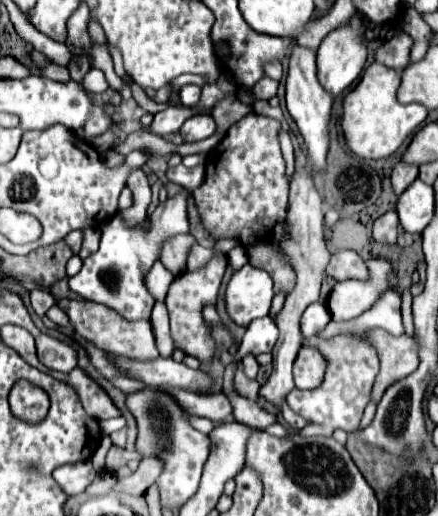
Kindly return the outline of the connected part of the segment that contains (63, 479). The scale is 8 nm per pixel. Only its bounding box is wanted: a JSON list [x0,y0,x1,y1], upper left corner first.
[53,461,95,495]

